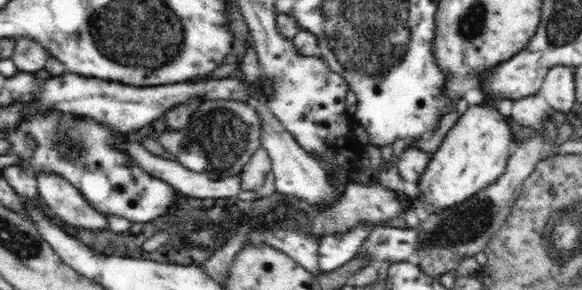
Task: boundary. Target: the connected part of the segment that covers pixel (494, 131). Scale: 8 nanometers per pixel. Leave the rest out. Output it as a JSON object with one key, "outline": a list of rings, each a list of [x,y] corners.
{"outline":[[[484,96],[481,104],[468,106],[436,152],[431,154],[423,175],[417,180],[418,194],[423,204],[435,210],[452,208],[490,186],[504,172],[510,156],[508,144],[514,137],[508,127],[512,118],[500,113],[500,101]]]}

